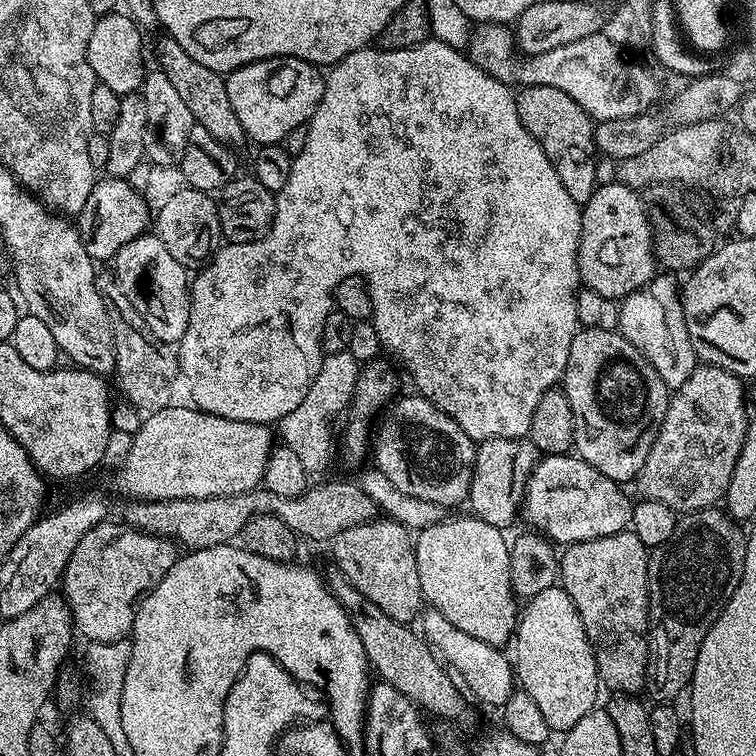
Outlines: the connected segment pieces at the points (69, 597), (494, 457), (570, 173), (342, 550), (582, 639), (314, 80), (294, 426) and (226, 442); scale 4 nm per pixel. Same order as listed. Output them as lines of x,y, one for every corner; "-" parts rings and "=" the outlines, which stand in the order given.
123,522
110,523
100,523
83,535
62,577
62,595
72,612
75,631
81,632
85,641
97,644
131,637
138,601
166,578
166,570
178,559
177,545
164,536
138,532
=
522,436
479,441
467,498
467,503
472,504
471,515
501,530
507,529
507,524
514,523
516,516
518,520
522,512
524,491
537,459
538,453
531,440
=
524,86
515,93
515,97
522,126
526,126
538,146
546,150
546,158
550,158
558,178
562,178
562,186
566,186
570,198
574,198
574,202
582,206
598,187
596,124
592,117
586,114
586,110
582,110
582,106
578,106
578,102
574,102
574,98
570,98
570,94
554,90
554,86
=
387,518
368,520
337,532
330,541
335,567
348,583
353,584
382,614
409,625
422,612
424,595
418,582
418,562
414,536
409,529
=
559,586
542,590
523,605
514,633
514,680
538,705
553,733
569,732
574,722
586,718
602,693
594,650
586,638
582,618
574,606
572,596
=
279,56
273,60
256,60
252,64
247,64
238,70
227,73
224,85
226,86
226,94
230,94
230,106
234,106
234,114
238,117
238,122
242,122
242,130
244,131
245,137
249,141
253,140
253,145
259,146
261,144
279,144
290,134
290,130
294,130
294,126
302,126
311,120
314,110
318,110
318,106
322,102
324,76
317,65
306,62
305,60
299,60
293,56
=
348,351
327,353
316,365
314,382
310,382
306,398
302,398
302,403
278,422
278,436
284,439
281,440
283,447
294,450
302,462
302,470
309,474
324,472
332,464
332,419
340,416
351,403
361,369
361,361
=
195,406
163,408
147,413
140,421
139,430
131,437
132,445
120,464
116,484
129,501
134,500
193,500
237,496
250,492
263,481
268,459
274,447
274,432
267,424
238,422
230,418
201,412

